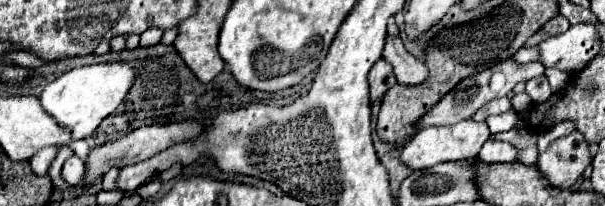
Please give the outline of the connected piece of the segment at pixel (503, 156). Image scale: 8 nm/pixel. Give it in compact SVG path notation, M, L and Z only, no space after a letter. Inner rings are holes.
M486 140L486 144L482 146L478 158L486 164L494 164L494 162L514 162L518 158L518 152L512 144L508 142L498 142L498 140Z

